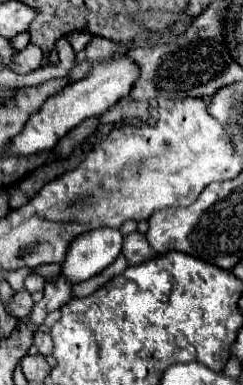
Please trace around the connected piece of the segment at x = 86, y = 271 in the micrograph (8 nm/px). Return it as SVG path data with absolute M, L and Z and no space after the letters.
M101 227L81 235L81 239L73 241L69 247L69 255L63 261L61 275L69 275L69 279L77 279L77 283L91 279L101 273L107 265L111 265L121 253L123 233L119 229Z

